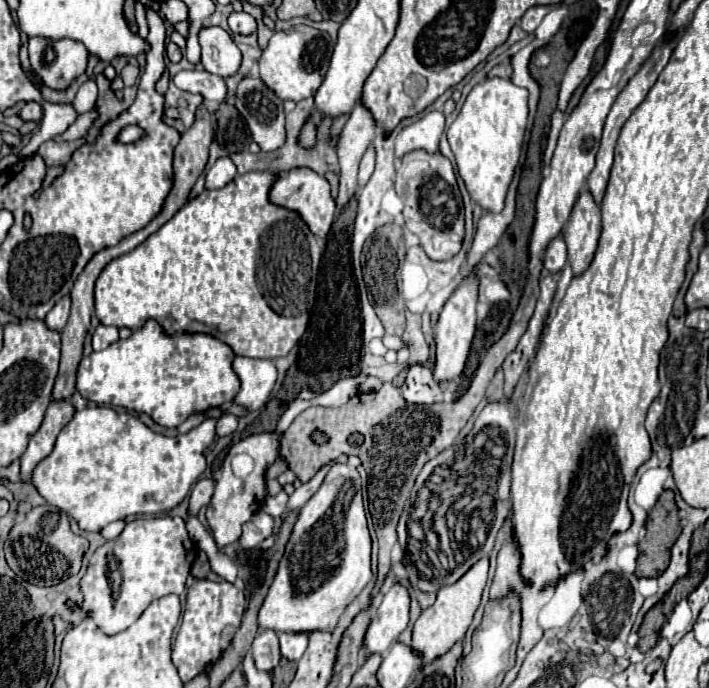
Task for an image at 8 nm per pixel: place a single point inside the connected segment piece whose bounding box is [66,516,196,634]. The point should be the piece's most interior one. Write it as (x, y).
(152, 557)

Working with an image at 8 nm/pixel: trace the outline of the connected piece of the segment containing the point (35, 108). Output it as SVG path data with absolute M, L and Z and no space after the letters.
M28 102L24 104L24 108L18 114L24 122L40 122L42 120L42 106L36 102Z

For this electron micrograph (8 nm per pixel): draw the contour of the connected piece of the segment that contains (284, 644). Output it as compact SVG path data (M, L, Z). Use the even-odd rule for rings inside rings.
M304 632L300 636L278 634L278 640L280 640L282 658L286 658L286 660L300 660L308 646L308 634L304 634Z

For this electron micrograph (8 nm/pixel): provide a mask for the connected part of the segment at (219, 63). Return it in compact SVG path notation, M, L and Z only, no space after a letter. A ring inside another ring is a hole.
M202 28L200 30L200 46L202 46L202 64L208 72L218 76L234 76L242 64L242 52L234 44L232 36L218 28Z

